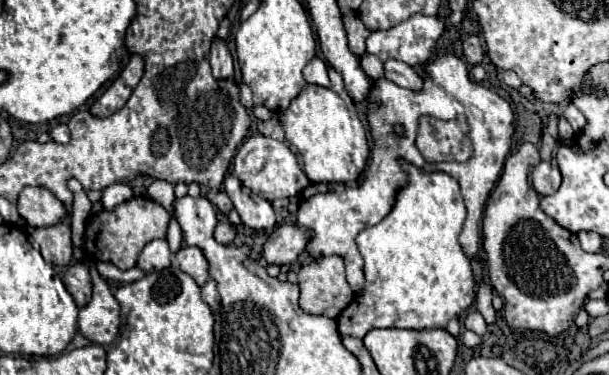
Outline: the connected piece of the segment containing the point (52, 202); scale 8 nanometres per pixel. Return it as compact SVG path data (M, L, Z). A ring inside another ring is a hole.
M25 187L19 193L17 209L31 227L49 227L65 217L63 203L45 187Z

